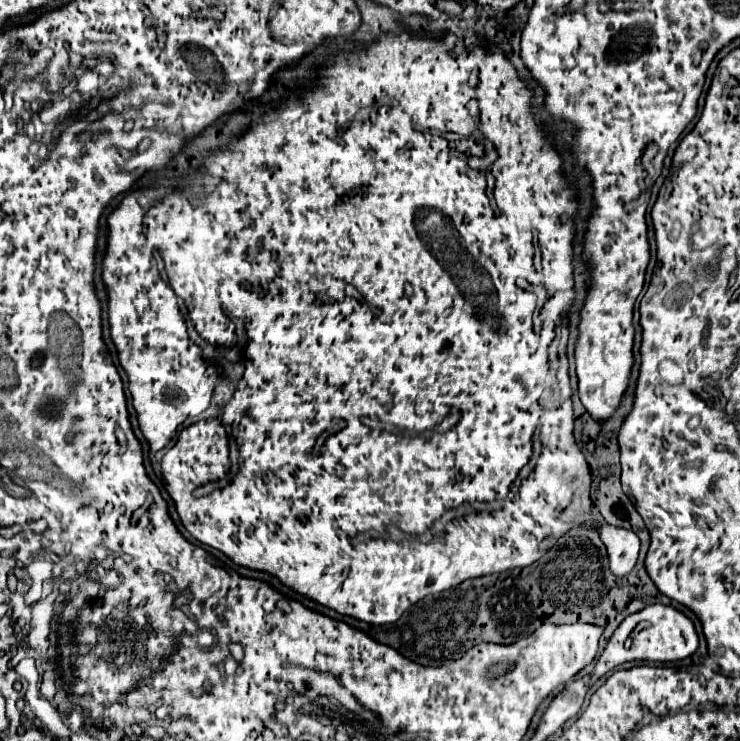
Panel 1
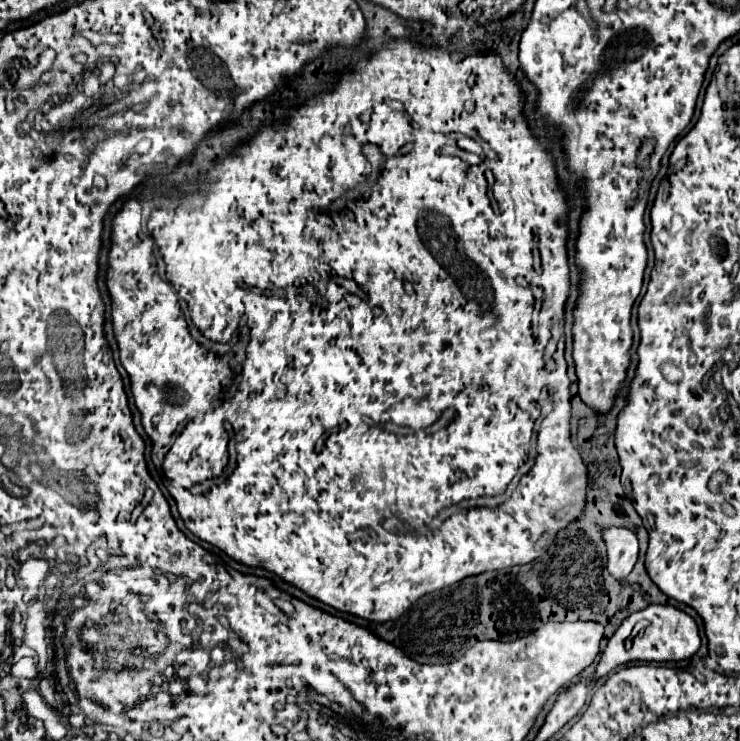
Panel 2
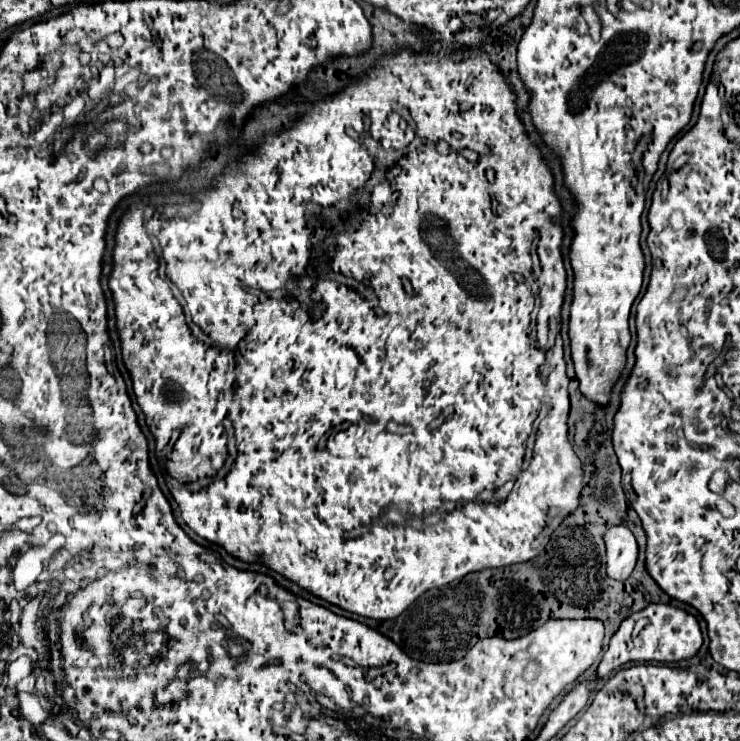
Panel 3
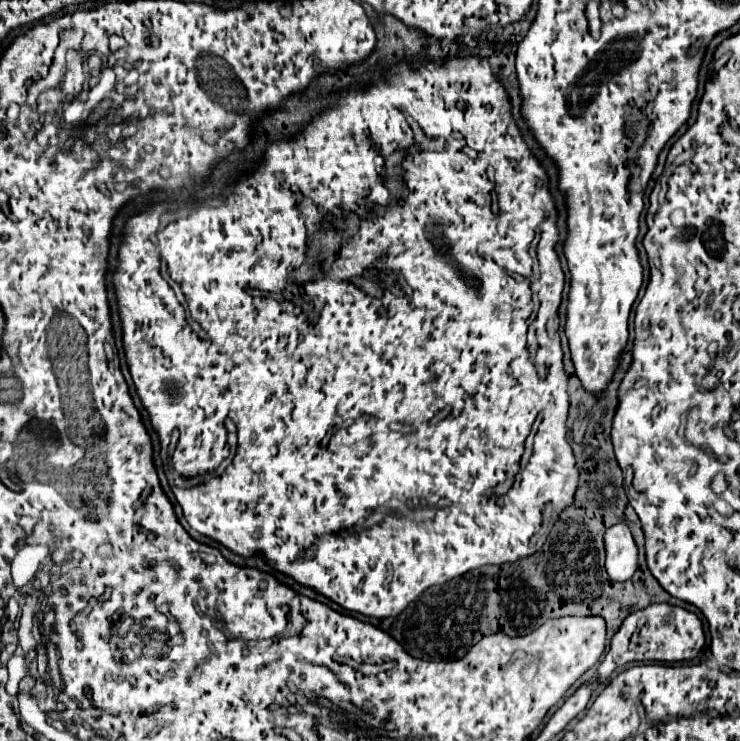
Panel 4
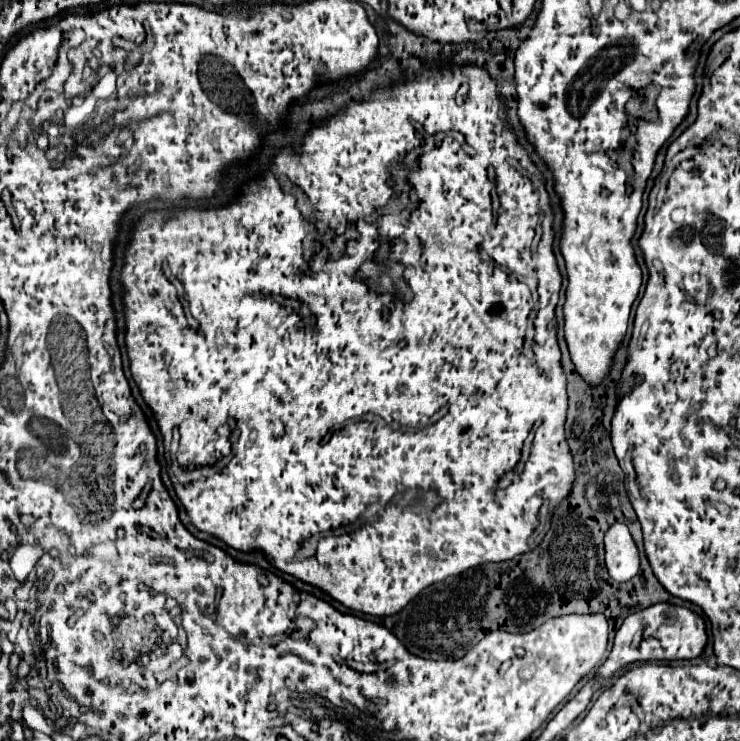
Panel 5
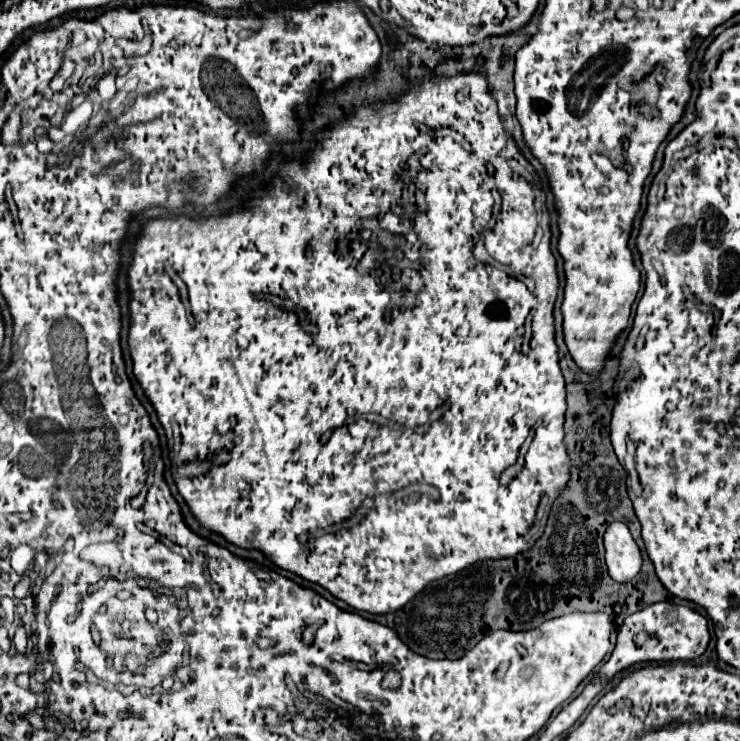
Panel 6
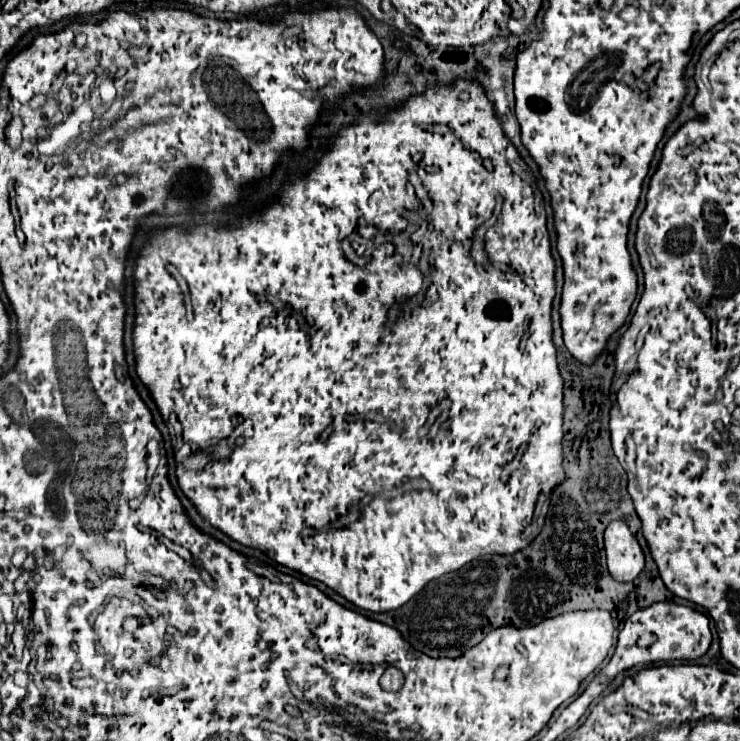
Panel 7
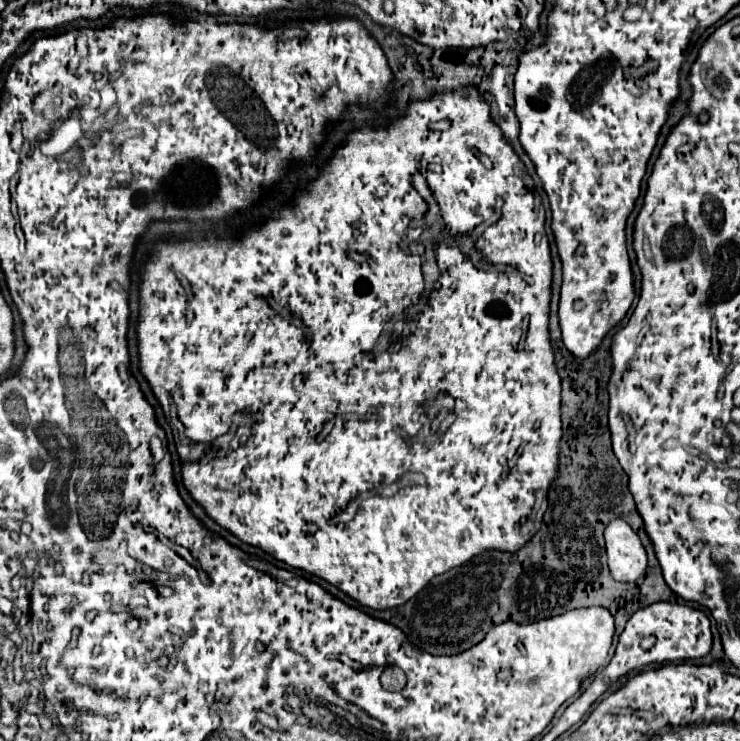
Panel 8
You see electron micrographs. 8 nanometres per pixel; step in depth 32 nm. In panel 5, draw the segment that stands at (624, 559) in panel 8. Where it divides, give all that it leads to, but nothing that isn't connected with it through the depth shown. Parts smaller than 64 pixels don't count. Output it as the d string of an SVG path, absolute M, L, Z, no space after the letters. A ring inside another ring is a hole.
M616 522L604 536L606 546L606 568L612 580L628 582L640 570L640 552L632 540L628 526Z

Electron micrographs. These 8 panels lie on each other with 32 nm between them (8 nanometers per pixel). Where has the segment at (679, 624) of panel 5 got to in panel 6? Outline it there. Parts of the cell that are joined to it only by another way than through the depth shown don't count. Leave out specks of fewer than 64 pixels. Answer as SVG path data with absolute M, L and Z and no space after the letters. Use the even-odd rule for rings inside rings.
M656 602L644 610L634 612L624 620L618 630L616 648L610 660L600 668L606 680L612 680L624 668L640 662L692 661L702 656L708 648L710 632L708 620L688 606L678 606L672 602Z

